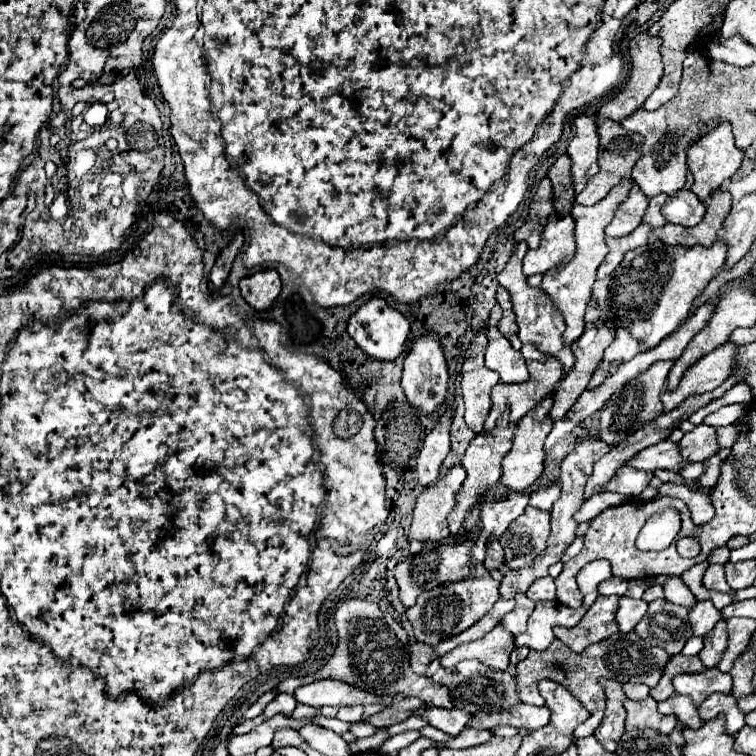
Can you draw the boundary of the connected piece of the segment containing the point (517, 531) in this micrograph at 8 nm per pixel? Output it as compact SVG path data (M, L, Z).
M526 507L526 511L500 537L500 545L504 549L504 565L508 569L520 569L532 563L534 557L544 551L548 535L550 513Z

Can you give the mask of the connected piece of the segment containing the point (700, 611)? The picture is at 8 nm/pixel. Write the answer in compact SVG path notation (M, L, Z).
M698 601L696 607L690 609L690 623L696 637L708 635L718 621L720 621L720 611L710 601Z

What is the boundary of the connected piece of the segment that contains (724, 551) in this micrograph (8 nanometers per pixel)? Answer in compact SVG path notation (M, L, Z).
M719 547L716 548L708 556L709 564L722 564L724 565L729 561L730 558L730 549L728 547Z

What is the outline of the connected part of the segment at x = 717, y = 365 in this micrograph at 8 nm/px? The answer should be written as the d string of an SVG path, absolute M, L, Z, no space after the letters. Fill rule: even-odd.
M726 343L726 345L720 345L716 351L698 359L694 365L690 365L688 371L684 371L680 385L674 391L664 391L660 395L664 403L664 413L672 411L690 395L708 393L720 387L720 383L724 383L730 377L732 355L736 355L736 345Z

